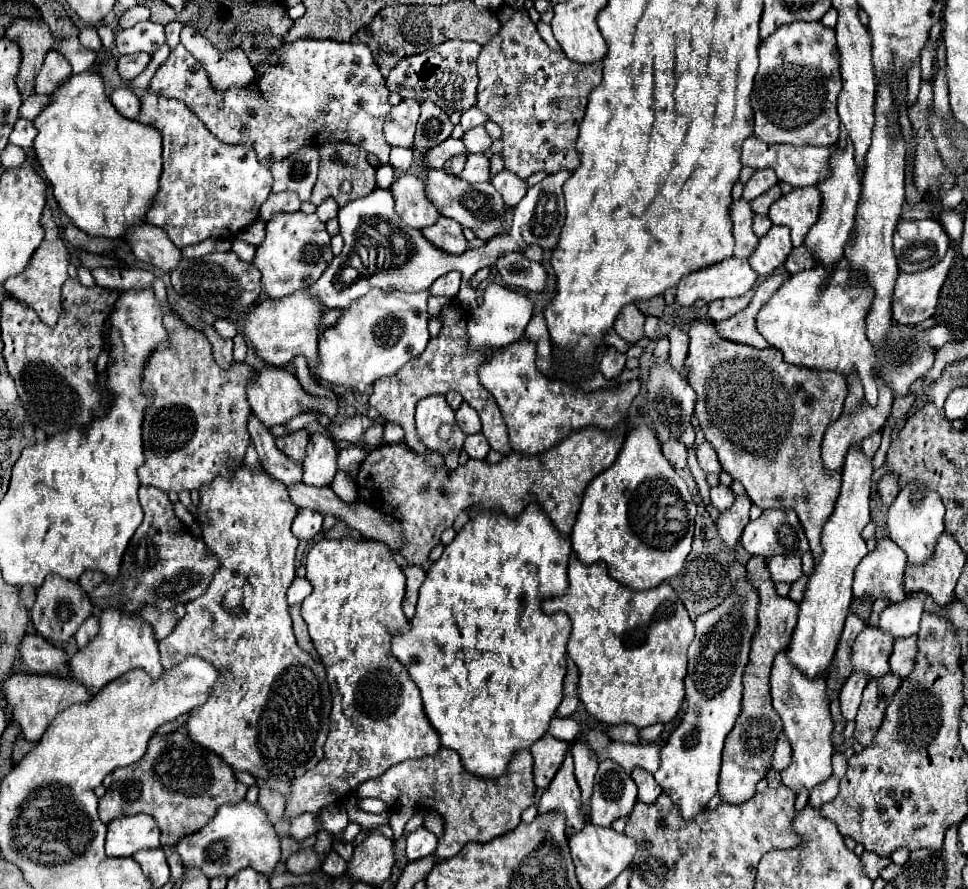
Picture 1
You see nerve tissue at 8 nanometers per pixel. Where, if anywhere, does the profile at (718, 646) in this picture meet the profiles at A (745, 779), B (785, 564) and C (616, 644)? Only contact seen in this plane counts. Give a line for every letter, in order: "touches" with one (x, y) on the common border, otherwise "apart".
A: touches (741, 679)
B: apart
C: touches (686, 662)

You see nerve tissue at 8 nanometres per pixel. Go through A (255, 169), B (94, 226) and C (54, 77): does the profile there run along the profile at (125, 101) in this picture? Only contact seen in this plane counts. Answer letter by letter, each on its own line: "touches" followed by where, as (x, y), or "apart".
A: touches (135, 96)
B: touches (119, 112)
C: apart

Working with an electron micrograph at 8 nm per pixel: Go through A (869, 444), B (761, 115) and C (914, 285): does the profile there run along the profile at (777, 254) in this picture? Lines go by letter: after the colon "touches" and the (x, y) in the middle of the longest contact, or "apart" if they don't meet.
A: apart
B: apart
C: apart

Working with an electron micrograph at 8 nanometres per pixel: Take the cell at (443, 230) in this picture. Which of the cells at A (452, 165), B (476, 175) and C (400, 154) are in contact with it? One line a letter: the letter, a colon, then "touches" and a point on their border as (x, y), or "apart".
A: apart
B: apart
C: apart

